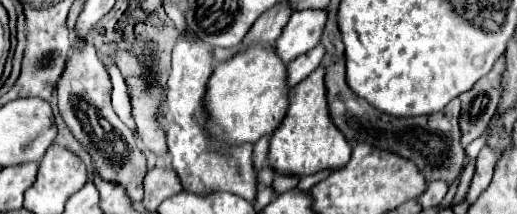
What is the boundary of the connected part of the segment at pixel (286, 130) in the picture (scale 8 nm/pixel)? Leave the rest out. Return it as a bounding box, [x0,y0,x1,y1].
[268,67,350,177]

